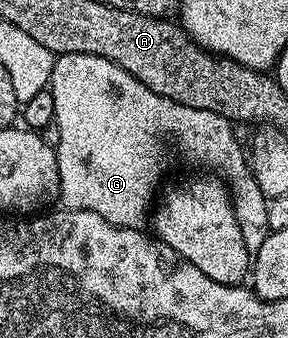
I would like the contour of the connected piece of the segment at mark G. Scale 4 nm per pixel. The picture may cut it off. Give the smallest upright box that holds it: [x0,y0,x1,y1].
[48,54,271,255]

